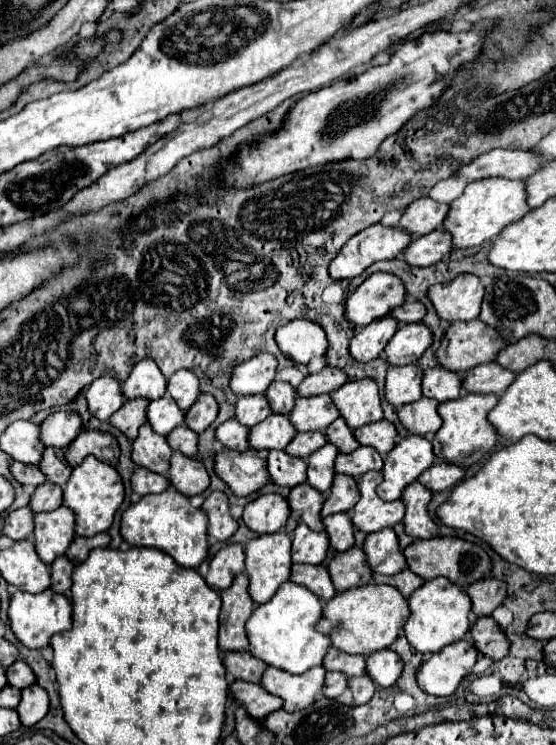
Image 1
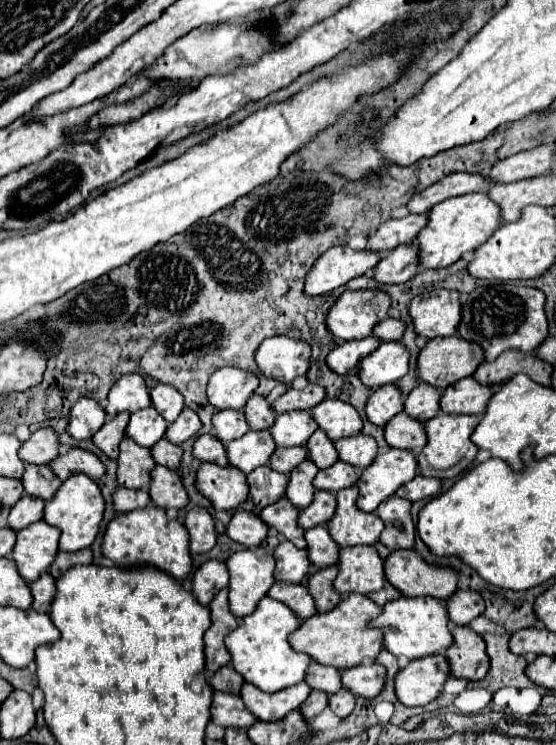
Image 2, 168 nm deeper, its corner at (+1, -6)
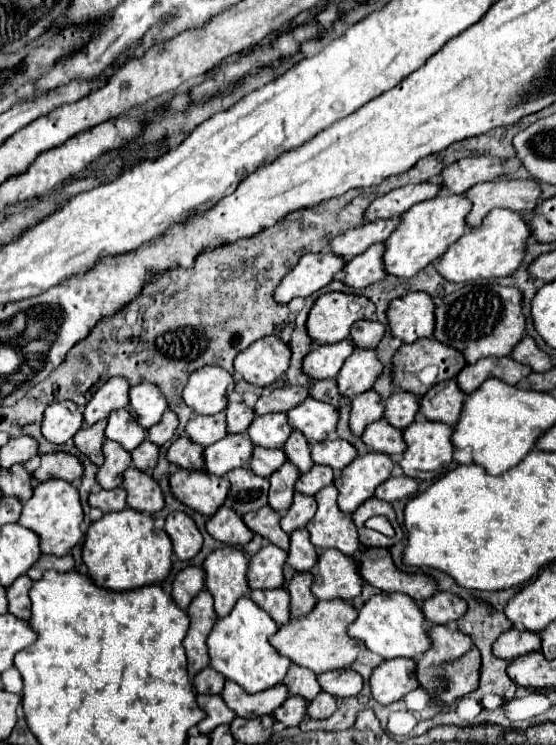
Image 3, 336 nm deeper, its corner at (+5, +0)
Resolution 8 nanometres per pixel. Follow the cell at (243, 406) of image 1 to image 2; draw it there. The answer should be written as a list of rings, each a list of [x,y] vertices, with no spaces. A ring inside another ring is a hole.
[[[224,409],[224,411],[218,411],[212,417],[212,423],[214,423],[214,435],[220,441],[224,441],[224,443],[242,437],[250,429],[246,425],[246,417],[244,417],[242,409]]]

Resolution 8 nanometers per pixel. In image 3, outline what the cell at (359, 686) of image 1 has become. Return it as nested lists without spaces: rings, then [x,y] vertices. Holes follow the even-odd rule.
[[[324,693],[314,697],[306,707],[306,715],[310,719],[326,719],[334,711],[336,711],[336,699],[332,695],[324,695]]]

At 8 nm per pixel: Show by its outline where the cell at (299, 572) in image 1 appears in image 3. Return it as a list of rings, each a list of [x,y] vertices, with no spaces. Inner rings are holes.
[[[270,589],[270,591],[250,591],[250,599],[264,609],[278,625],[284,625],[290,619],[290,595],[286,589]]]

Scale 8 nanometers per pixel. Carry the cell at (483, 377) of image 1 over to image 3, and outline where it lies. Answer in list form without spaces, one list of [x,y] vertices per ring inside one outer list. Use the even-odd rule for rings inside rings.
[[[444,381],[434,385],[426,395],[420,397],[420,415],[424,415],[428,421],[438,421],[446,425],[456,425],[462,403],[466,395],[458,389],[456,381]]]

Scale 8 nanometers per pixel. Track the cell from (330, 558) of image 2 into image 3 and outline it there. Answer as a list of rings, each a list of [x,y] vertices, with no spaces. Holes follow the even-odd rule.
[[[296,529],[294,533],[290,533],[290,549],[288,549],[286,563],[294,571],[302,573],[302,571],[312,571],[316,561],[318,555],[314,545],[310,543],[310,533],[306,529]]]

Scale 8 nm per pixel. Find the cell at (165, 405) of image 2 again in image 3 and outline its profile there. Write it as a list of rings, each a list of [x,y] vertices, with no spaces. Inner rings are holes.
[[[146,381],[140,383],[140,385],[134,385],[132,391],[128,393],[128,397],[132,399],[134,417],[136,417],[138,425],[144,427],[144,429],[156,425],[160,421],[162,413],[168,409],[166,399],[158,391],[158,387],[156,385],[150,385]]]

